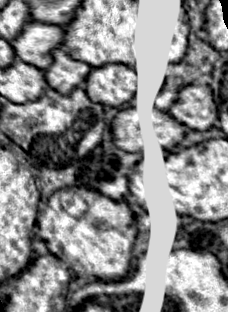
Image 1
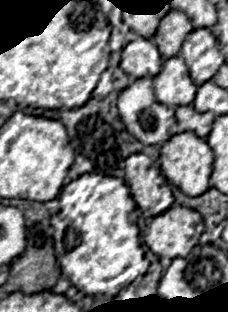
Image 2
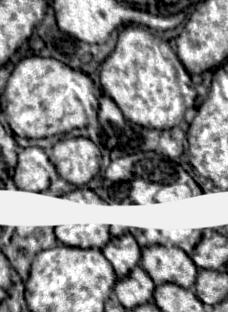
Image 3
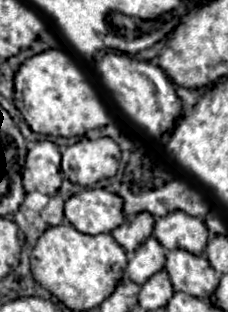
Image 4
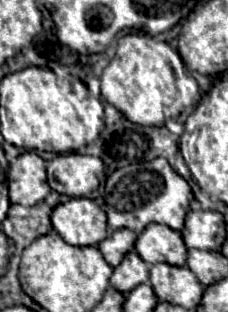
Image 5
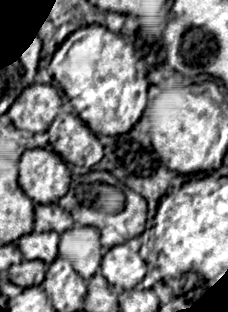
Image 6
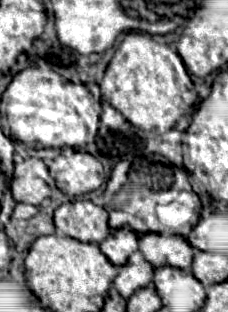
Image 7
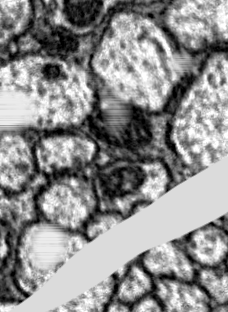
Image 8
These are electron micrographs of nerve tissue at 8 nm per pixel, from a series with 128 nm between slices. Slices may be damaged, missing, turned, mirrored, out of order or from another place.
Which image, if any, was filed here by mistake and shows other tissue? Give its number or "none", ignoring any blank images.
none

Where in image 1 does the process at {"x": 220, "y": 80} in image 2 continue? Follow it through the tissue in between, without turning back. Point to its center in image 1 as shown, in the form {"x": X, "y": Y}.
{"x": 8, "y": 21}

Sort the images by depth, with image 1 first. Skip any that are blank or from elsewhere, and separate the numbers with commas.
1, 3, 7, 4, 5, 6, 8, 2

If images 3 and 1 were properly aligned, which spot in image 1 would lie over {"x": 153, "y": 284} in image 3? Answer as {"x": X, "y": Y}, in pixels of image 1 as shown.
{"x": 20, "y": 58}

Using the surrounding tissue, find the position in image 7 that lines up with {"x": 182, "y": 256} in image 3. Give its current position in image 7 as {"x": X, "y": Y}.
{"x": 182, "y": 240}

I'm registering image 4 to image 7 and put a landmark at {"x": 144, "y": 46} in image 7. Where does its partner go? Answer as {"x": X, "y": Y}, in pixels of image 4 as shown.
{"x": 122, "y": 65}

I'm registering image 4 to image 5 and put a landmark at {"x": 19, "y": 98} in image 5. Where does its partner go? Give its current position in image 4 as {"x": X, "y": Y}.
{"x": 36, "y": 83}

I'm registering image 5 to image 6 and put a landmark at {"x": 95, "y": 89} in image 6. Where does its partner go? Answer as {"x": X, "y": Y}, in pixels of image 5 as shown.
{"x": 53, "y": 123}

